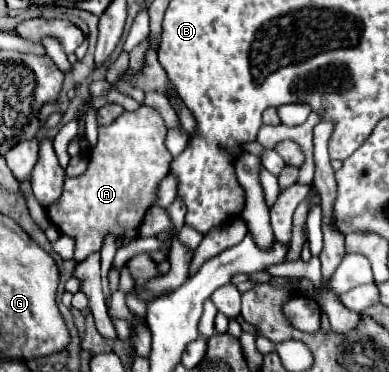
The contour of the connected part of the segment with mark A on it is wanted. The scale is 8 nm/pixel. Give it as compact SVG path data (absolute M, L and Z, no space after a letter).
M140 106L136 112L122 112L112 124L98 128L98 142L94 148L90 148L86 172L76 178L66 176L62 196L46 208L48 220L60 230L60 234L74 238L76 262L88 258L92 252L100 252L104 238L108 234L116 238L118 248L126 246L128 242L140 236L140 224L144 220L144 214L148 212L148 208L156 204L158 184L170 172L172 154L168 152L164 140L166 140L166 126L162 126L162 118L158 118L158 112L150 110L148 106Z

